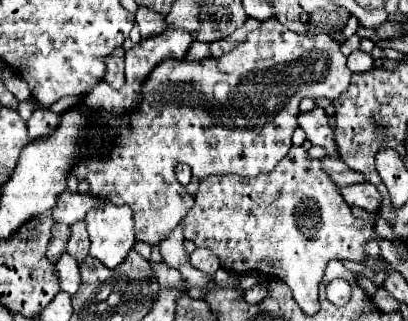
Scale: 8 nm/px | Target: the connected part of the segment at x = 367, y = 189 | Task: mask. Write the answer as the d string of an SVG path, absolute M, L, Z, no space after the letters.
M361 182L361 184L351 184L351 186L341 186L339 188L343 200L349 206L359 206L367 212L377 212L379 210L379 192L373 184Z

